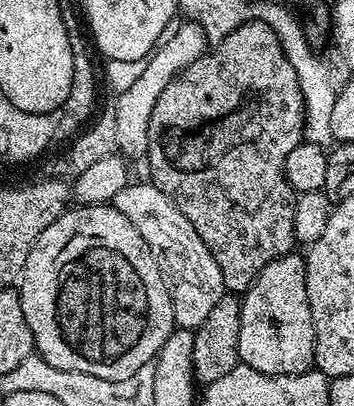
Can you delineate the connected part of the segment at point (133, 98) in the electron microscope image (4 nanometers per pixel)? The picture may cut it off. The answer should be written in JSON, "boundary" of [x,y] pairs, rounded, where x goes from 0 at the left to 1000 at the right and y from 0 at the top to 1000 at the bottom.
{"boundary":[[[511,54],[503,79],[469,111],[449,111],[421,135],[412,172],[404,172],[379,200],[379,212],[359,214],[350,227],[325,239],[328,249],[314,259],[322,271],[322,303],[333,310],[333,340],[328,342],[328,374],[353,389],[373,384],[404,387],[418,372],[418,333],[424,310],[418,293],[435,271],[435,251],[458,234],[458,222],[480,212],[480,202],[537,153],[548,153],[562,138],[590,126],[593,106],[565,59],[551,54]]]}

